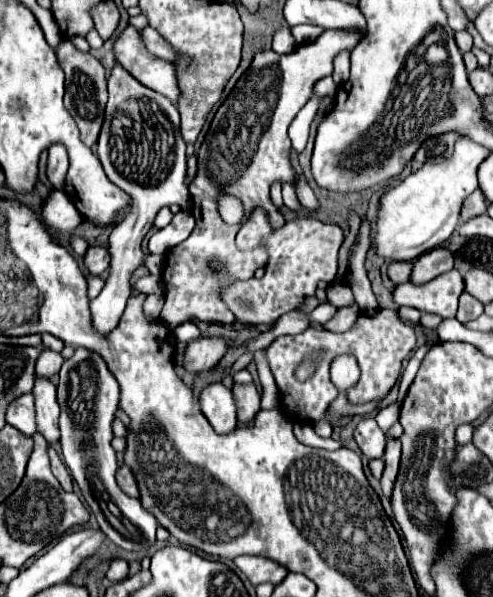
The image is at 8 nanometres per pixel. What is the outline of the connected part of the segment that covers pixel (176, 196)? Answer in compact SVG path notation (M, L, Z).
M115 64L107 80L109 102L105 110L105 122L97 142L97 156L105 168L107 178L131 196L131 208L121 222L117 222L109 236L111 250L111 274L105 288L91 300L91 314L95 328L105 334L111 332L125 310L125 302L131 294L131 274L145 262L141 242L151 230L157 212L163 206L177 204L183 210L189 208L189 190L185 186L187 156L185 142L179 132L179 112L161 94L139 84L123 66Z

